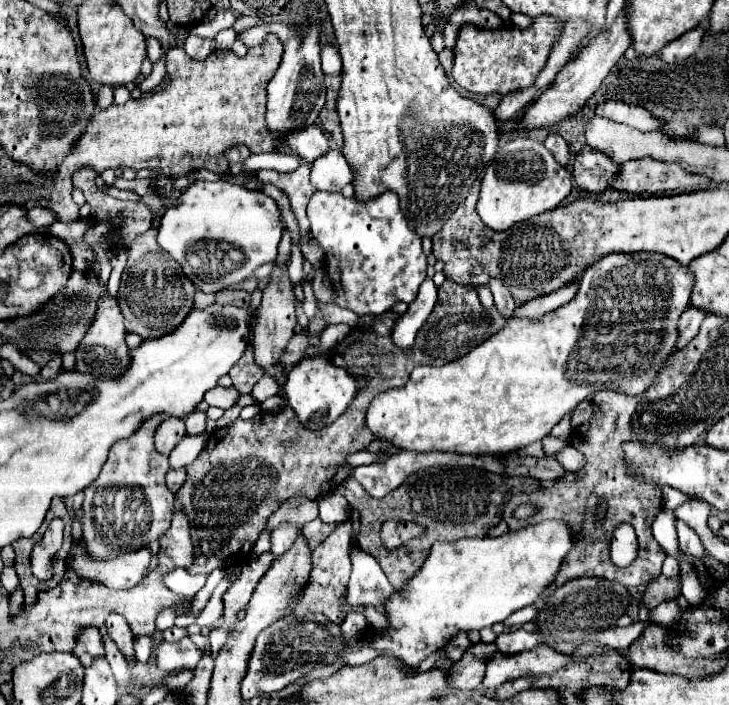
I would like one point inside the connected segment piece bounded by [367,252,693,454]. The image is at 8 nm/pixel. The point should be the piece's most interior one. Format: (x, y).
(511, 390)

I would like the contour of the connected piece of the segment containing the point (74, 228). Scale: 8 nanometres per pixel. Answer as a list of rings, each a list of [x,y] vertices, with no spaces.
[[[55,222],[51,224],[51,234],[59,236],[61,240],[65,240],[67,244],[71,244],[73,240],[79,240],[85,236],[85,230],[88,229],[86,222],[71,222],[71,224],[63,224],[63,222]]]

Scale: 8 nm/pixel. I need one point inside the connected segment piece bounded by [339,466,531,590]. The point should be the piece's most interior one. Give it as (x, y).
(459, 502)

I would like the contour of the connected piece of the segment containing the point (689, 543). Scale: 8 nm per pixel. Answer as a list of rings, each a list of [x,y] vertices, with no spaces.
[[[677,520],[677,534],[679,534],[679,546],[683,550],[683,554],[689,554],[693,558],[703,560],[709,552],[705,550],[705,546],[701,544],[697,532],[693,528],[689,528],[687,524],[683,524],[681,520]]]

